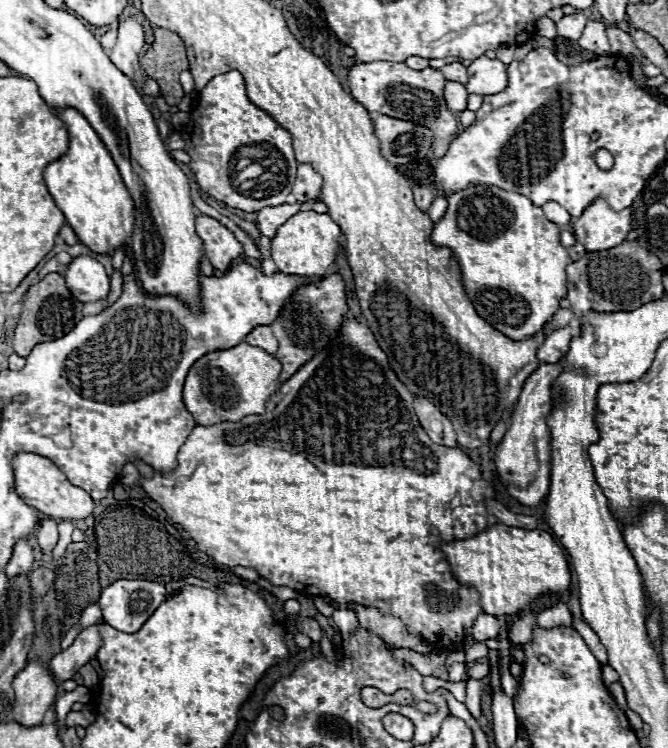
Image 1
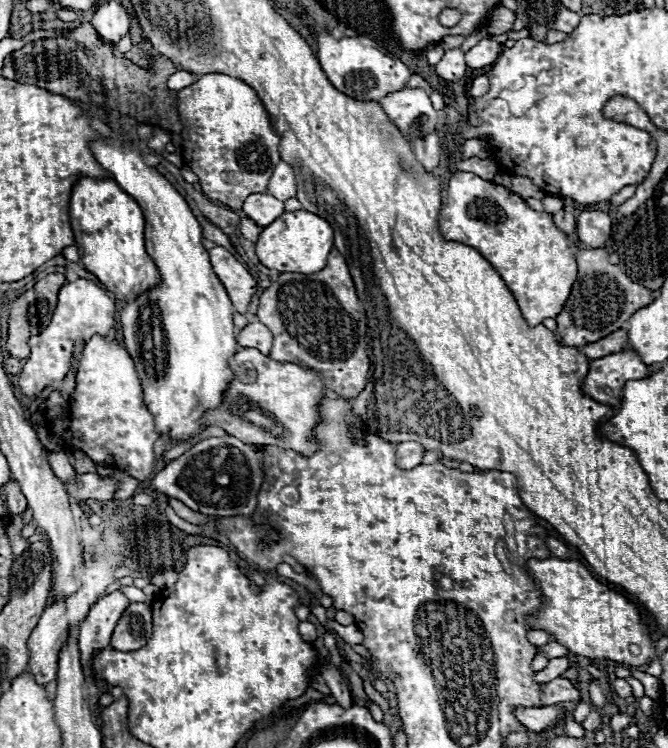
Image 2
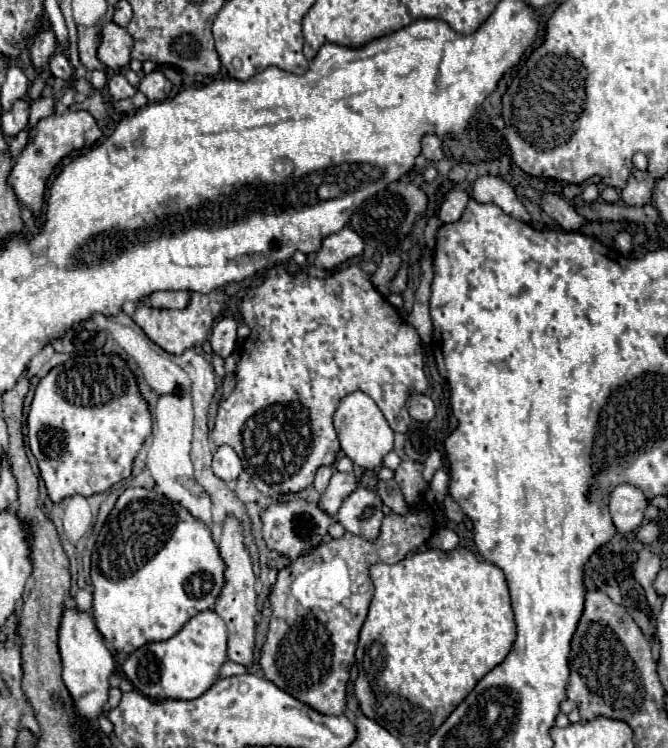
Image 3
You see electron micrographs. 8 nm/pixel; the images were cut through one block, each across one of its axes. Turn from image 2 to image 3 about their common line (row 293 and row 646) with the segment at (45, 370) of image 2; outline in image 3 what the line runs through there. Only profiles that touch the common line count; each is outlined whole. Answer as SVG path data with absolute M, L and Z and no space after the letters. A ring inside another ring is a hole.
M66 608L60 624L58 646L62 654L62 678L68 686L68 692L72 694L76 714L88 720L98 720L102 716L102 708L108 702L108 678L114 670L114 656L104 644L104 638L98 634L92 614Z

